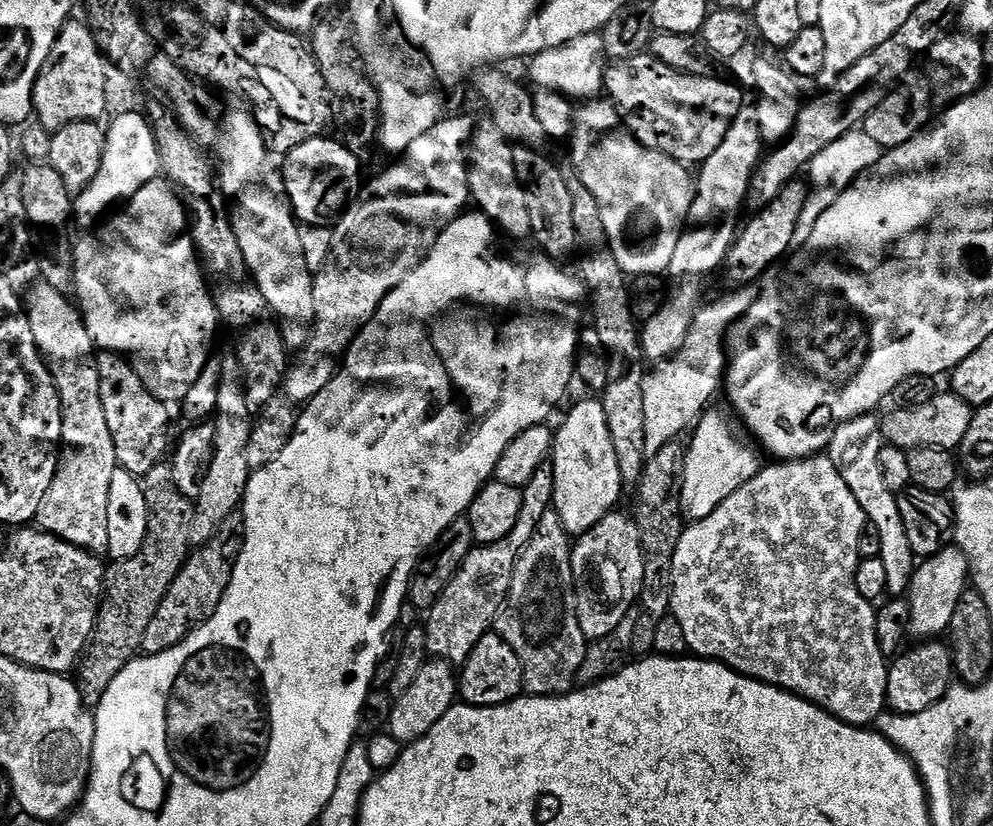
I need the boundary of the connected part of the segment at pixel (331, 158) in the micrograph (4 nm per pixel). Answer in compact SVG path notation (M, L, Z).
M324 139L304 140L298 146L287 149L285 156L288 157L284 160L284 168L282 164L288 201L292 204L292 211L297 221L301 225L320 228L335 225L353 200L360 195L362 187L361 157L341 144L339 139Z

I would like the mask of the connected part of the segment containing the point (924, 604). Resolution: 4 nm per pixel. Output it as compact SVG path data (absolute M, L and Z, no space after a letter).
M949 546L942 549L937 556L927 557L913 572L912 585L906 593L912 619L911 635L924 636L920 638L943 637L940 635L949 631L954 610L958 610L958 602L964 597L969 584L970 565L962 549Z

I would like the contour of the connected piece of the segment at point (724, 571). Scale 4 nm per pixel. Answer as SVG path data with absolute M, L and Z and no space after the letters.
M817 454L806 460L780 462L777 468L761 467L760 473L746 486L734 490L714 514L689 523L682 538L674 550L674 570L672 571L672 606L670 615L678 618L682 631L686 634L689 653L706 660L715 660L727 668L749 676L752 680L761 680L763 684L772 684L785 692L792 692L824 708L831 716L837 716L842 722L857 726L875 725L877 718L885 711L888 698L889 661L882 654L876 641L876 613L873 601L862 598L856 589L856 568L860 559L860 539L866 527L866 517L858 498L850 494L850 486L842 479L842 474L827 455Z

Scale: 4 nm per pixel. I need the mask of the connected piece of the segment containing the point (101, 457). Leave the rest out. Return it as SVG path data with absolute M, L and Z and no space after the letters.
M43 282L35 285L33 294L26 300L26 311L30 330L34 330L36 344L44 363L52 372L62 406L62 438L60 439L60 461L54 474L54 482L38 510L35 523L39 531L49 532L59 540L65 540L75 548L85 548L88 552L107 553L110 542L110 526L106 506L110 506L110 482L114 470L118 467L114 454L114 438L110 438L110 426L106 426L106 410L102 410L102 394L98 378L98 349L92 342L92 336L84 325L79 307L69 297L58 294Z

